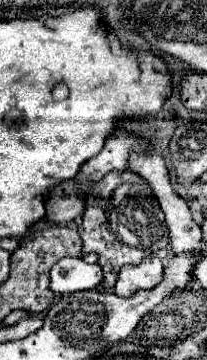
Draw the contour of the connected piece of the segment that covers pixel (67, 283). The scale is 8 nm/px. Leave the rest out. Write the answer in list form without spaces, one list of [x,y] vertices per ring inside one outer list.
[[[64,258],[50,271],[50,289],[54,293],[74,293],[82,289],[96,289],[104,281],[102,267],[90,265],[79,258]]]

